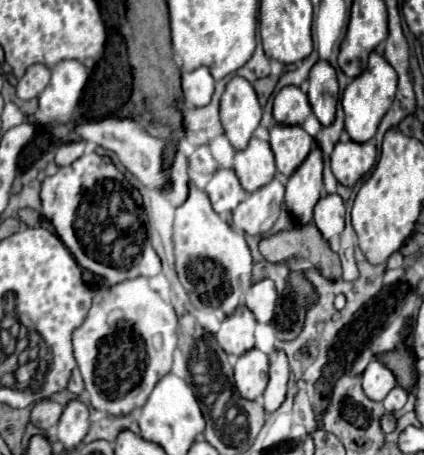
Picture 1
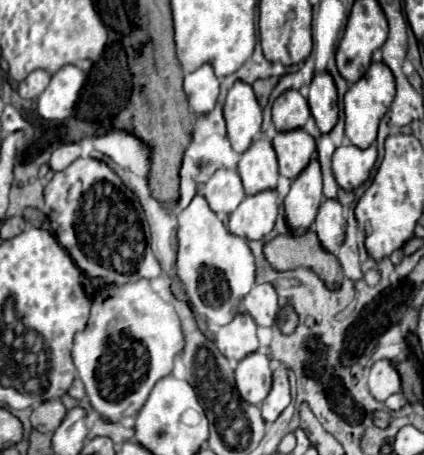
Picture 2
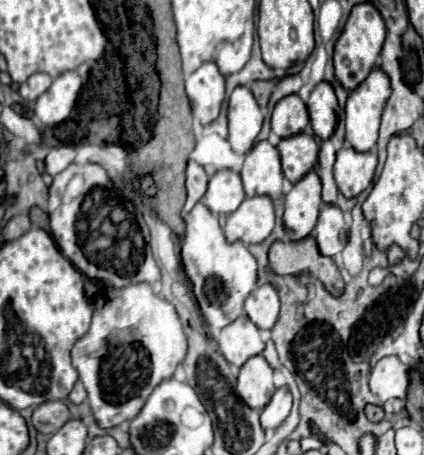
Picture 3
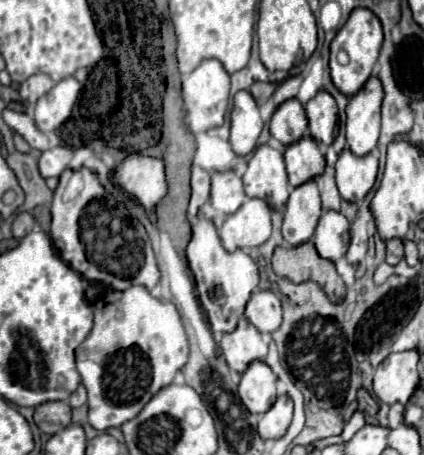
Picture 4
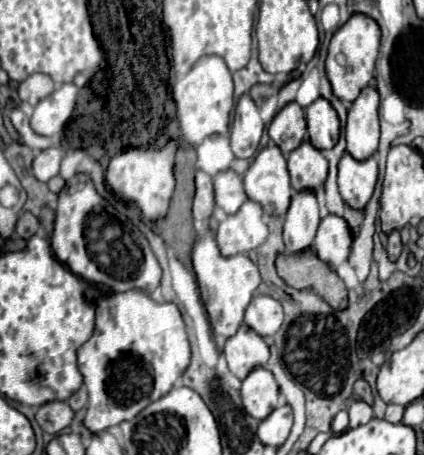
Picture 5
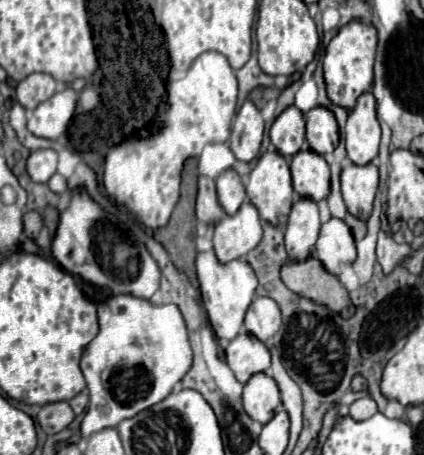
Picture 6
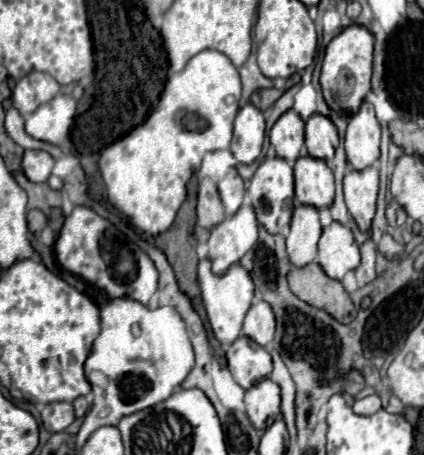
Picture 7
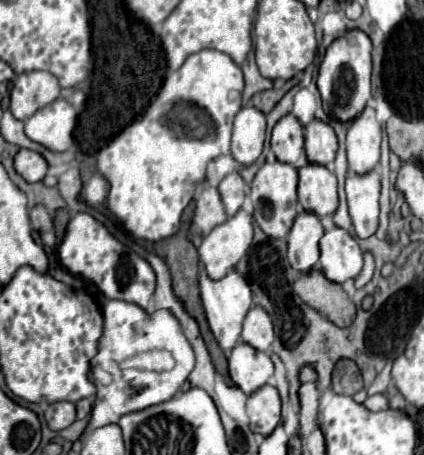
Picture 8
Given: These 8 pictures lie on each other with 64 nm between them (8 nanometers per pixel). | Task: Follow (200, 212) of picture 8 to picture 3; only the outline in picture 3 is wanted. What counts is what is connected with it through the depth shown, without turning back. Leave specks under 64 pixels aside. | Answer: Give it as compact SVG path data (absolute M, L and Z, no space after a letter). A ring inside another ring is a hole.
M190 160L188 166L186 166L186 204L184 204L184 212L190 212L192 204L196 204L196 200L202 200L206 186L208 186L208 176L206 176L204 168L200 164L196 164L194 160Z

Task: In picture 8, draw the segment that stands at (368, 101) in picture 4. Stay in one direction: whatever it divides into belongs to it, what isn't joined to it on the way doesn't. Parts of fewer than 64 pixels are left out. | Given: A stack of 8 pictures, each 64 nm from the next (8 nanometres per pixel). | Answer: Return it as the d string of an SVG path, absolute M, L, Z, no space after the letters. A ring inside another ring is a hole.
M366 106L360 116L356 116L348 124L346 134L346 152L348 152L348 166L356 174L370 172L380 162L380 140L382 128L376 120L374 108Z

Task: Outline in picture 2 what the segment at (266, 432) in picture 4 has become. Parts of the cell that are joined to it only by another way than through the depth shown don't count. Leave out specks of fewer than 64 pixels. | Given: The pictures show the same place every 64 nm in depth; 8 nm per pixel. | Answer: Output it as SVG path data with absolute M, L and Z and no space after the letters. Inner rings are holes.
M280 364L274 370L274 380L272 380L272 388L268 392L268 396L262 402L262 416L264 420L270 424L274 422L280 412L290 404L290 386L288 386L288 368L284 364Z

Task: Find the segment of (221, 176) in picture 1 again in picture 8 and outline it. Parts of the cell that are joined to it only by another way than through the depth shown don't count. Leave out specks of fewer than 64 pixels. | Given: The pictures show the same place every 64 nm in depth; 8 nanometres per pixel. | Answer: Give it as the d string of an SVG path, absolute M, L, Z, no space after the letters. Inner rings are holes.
M232 172L228 174L220 184L218 184L218 190L220 190L220 196L222 196L222 202L224 202L224 208L226 208L226 214L228 216L234 216L242 202L244 202L244 190L246 190L246 184L242 180L242 176L238 172Z

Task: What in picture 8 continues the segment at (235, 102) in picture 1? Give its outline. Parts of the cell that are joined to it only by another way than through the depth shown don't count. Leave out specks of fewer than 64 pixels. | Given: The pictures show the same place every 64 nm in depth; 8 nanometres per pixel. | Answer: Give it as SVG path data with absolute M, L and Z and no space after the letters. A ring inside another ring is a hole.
M244 106L234 118L232 132L232 156L244 166L256 162L262 154L266 132L266 118L254 106Z

